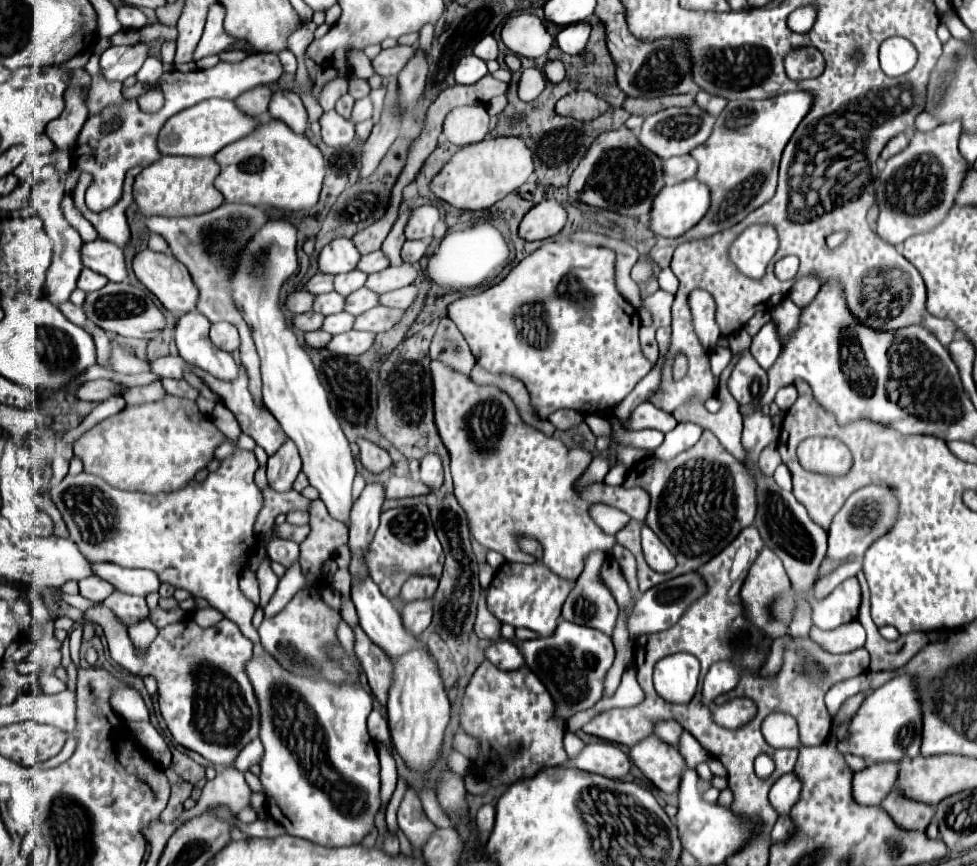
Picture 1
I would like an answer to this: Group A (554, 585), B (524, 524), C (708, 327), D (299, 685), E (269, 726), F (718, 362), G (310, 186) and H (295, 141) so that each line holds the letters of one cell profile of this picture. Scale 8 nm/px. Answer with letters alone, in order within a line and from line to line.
A
B
C
D E
F
G H

